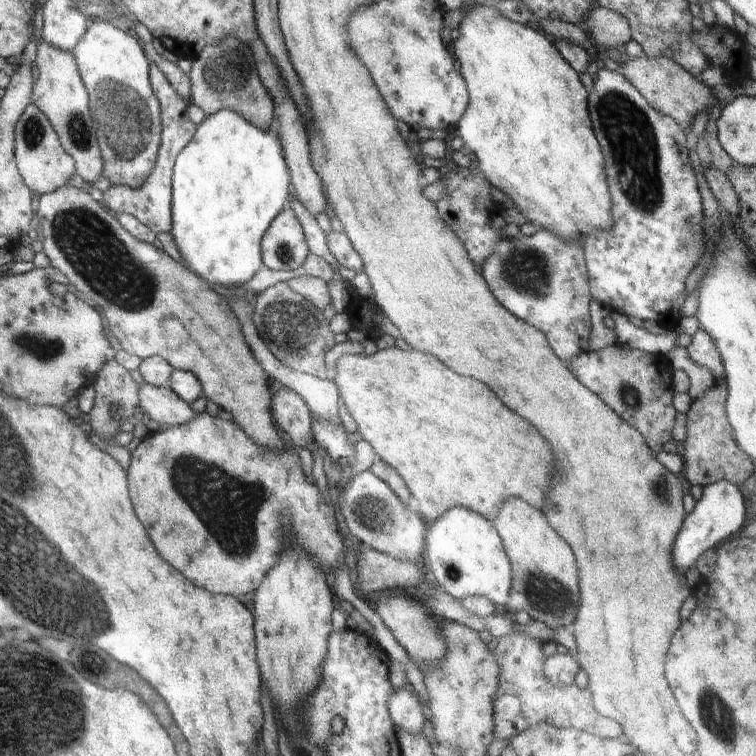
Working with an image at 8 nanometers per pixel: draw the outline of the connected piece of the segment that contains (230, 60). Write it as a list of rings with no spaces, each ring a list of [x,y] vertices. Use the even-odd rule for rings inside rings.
[[[224,36],[220,42],[204,46],[193,61],[189,74],[193,104],[202,108],[206,116],[228,108],[242,114],[252,126],[258,126],[260,130],[275,130],[272,98],[260,80],[252,50],[238,36]]]

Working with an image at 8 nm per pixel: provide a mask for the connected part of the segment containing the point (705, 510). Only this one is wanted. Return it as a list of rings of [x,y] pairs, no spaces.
[[[718,480],[707,485],[705,492],[702,492],[702,498],[696,501],[694,510],[687,515],[681,532],[678,532],[678,538],[674,542],[674,566],[686,574],[686,570],[696,562],[696,558],[706,550],[715,549],[722,542],[734,537],[744,529],[744,520],[746,520],[746,508],[744,508],[744,496],[742,488],[738,487],[730,480]]]

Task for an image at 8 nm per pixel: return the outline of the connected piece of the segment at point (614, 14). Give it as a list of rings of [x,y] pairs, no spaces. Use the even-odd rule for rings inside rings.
[[[595,4],[586,17],[586,31],[600,53],[631,40],[628,20],[618,10],[610,10]]]

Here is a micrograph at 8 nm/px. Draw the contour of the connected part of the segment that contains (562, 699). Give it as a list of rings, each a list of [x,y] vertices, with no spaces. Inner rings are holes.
[[[504,634],[498,638],[494,654],[500,668],[500,684],[494,696],[494,736],[500,740],[512,738],[526,728],[538,724],[554,726],[574,726],[574,730],[590,730],[590,734],[602,734],[602,738],[618,738],[622,728],[608,718],[602,718],[592,706],[590,690],[576,686],[554,686],[546,680],[544,664],[548,658],[544,642],[538,638],[528,638],[526,634]],[[620,730],[620,734],[618,734]]]

